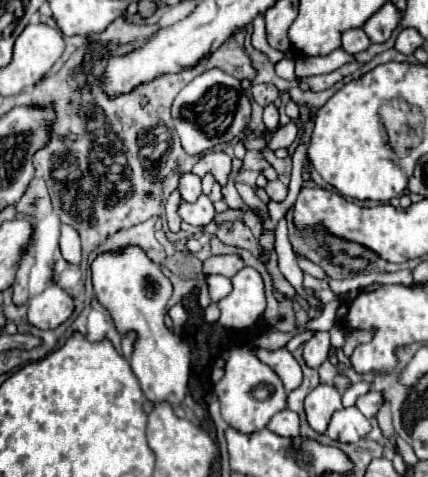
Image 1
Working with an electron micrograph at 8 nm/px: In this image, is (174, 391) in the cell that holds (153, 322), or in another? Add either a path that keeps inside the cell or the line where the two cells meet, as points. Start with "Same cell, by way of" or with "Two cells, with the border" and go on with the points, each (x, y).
Same cell, by way of (175, 368)

